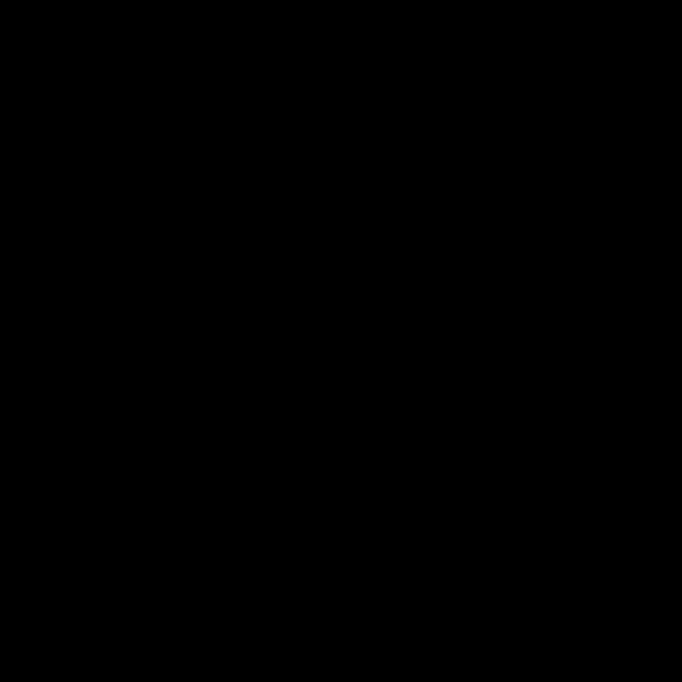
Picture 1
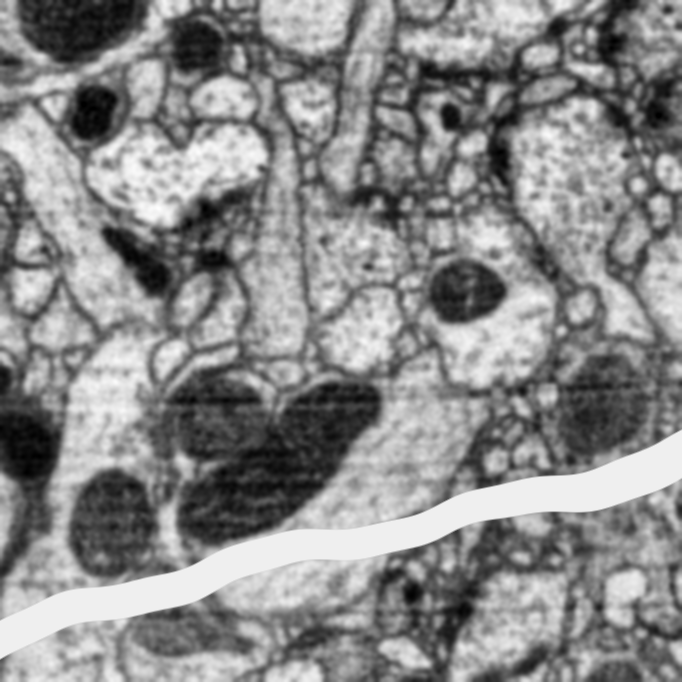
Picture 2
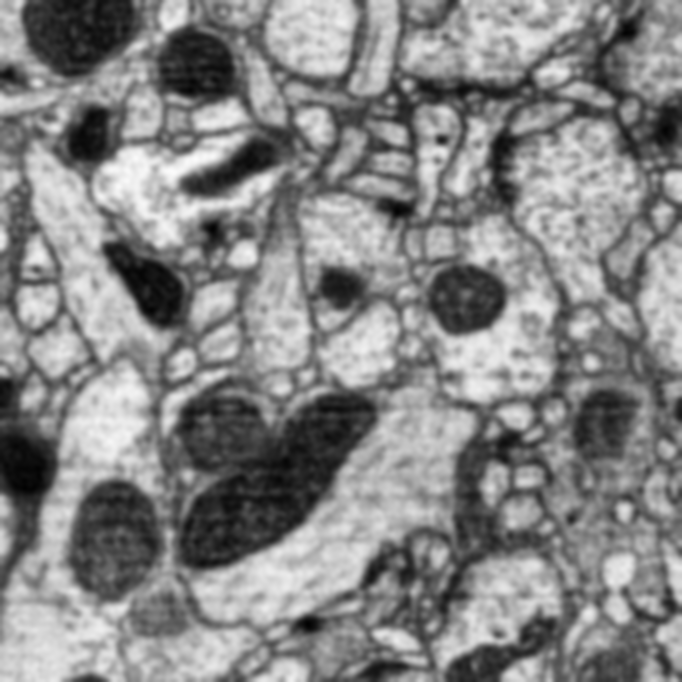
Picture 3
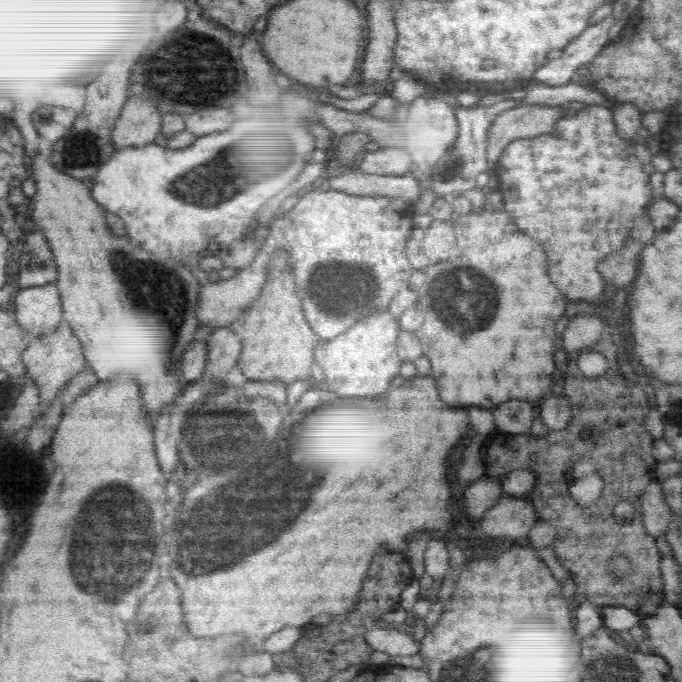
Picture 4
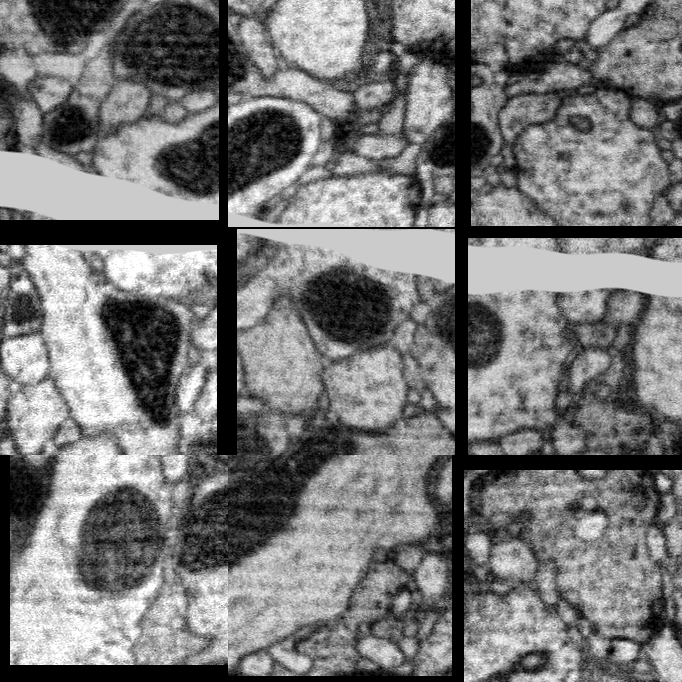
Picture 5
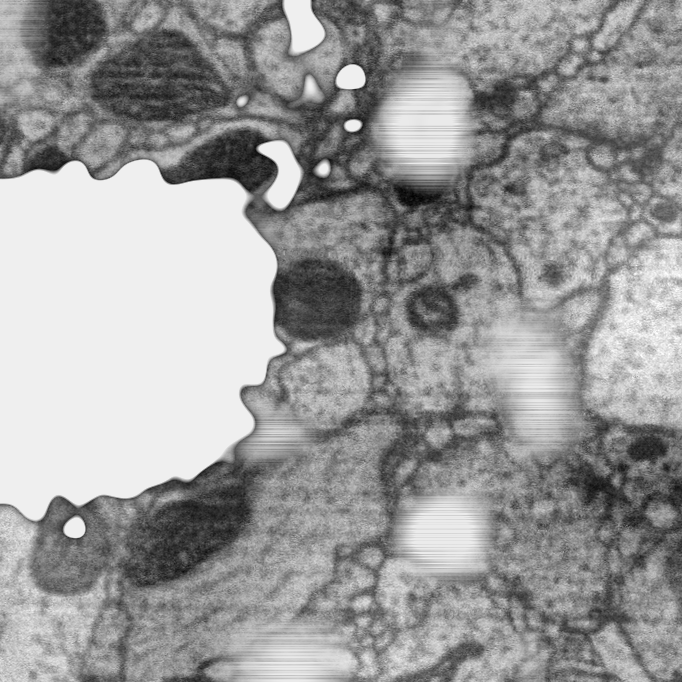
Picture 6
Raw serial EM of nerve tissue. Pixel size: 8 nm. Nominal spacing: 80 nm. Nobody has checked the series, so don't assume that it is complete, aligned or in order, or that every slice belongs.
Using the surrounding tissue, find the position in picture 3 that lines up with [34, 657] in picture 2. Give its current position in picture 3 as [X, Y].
[29, 641]

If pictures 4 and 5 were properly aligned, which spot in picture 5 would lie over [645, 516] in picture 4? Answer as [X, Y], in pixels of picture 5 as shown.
[652, 545]

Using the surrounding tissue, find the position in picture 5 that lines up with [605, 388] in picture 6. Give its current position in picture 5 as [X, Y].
[647, 392]

